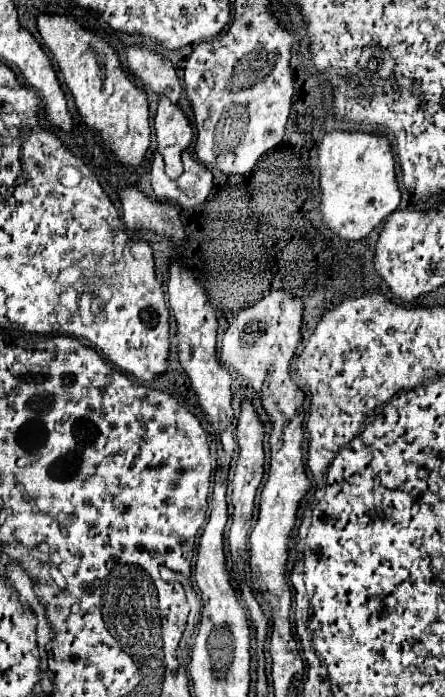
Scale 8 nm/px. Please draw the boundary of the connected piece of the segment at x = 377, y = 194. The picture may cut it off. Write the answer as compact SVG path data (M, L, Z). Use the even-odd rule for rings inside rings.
M330 132L318 148L322 222L342 240L366 238L400 204L394 156L382 136L362 132Z

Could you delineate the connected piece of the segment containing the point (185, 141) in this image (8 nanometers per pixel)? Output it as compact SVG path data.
M160 100L154 118L154 130L158 142L156 150L164 158L166 174L170 178L178 178L184 172L182 152L192 142L192 128L188 124L188 118L176 104L170 104L168 100Z

